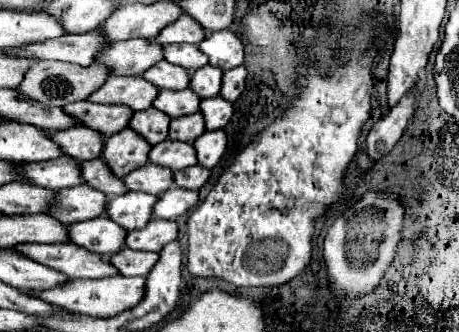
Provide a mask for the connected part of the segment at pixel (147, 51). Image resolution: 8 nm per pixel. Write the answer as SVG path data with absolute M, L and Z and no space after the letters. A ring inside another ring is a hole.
M135 37L107 47L97 61L111 67L113 75L143 75L151 65L163 59L163 45L151 45L151 39Z

